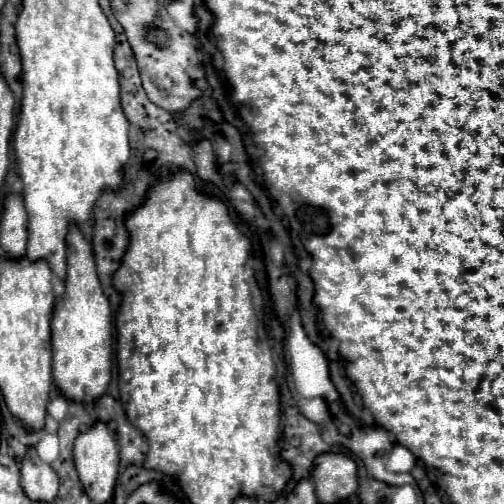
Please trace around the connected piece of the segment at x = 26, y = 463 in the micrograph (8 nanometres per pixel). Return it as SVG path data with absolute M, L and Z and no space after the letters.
M30 449L22 461L22 489L30 501L52 503L58 495L58 475L38 459L36 449Z

